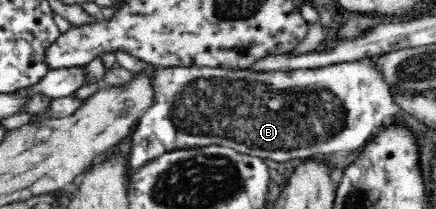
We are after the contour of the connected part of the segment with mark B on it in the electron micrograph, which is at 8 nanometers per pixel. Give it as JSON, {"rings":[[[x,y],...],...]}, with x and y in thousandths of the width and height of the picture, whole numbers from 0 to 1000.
{"rings":[[[878,258],[869,268],[839,268],[839,278],[830,273],[826,287],[807,287],[807,297],[775,297],[775,306],[757,306],[752,316],[729,316],[729,325],[674,325],[674,335],[628,335],[628,344],[596,344],[594,335],[573,330],[532,330],[518,335],[505,321],[495,321],[493,330],[482,325],[459,325],[459,321],[385,321],[385,325],[362,325],[351,344],[351,416],[356,421],[356,459],[358,488],[351,493],[349,517],[339,517],[330,545],[326,545],[326,565],[314,584],[312,617],[307,622],[307,641],[303,641],[303,699],[300,727],[291,746],[294,766],[294,842],[296,852],[307,837],[307,823],[323,804],[333,780],[346,775],[351,756],[362,756],[367,737],[376,737],[376,727],[385,727],[390,718],[413,718],[422,708],[450,708],[459,699],[482,699],[482,694],[505,694],[516,699],[530,713],[537,713],[555,737],[571,737],[599,761],[617,756],[624,770],[633,770],[638,780],[658,775],[670,766],[672,756],[686,761],[706,761],[716,751],[720,737],[757,737],[761,727],[784,727],[784,718],[819,718],[830,694],[839,689],[839,679],[853,660],[853,641],[862,632],[862,622],[872,622],[881,589],[892,579],[894,565],[904,565],[906,545],[915,536],[917,522],[908,493],[904,493],[899,440],[890,431],[885,378],[881,373],[878,344],[865,316],[865,297],[869,278]]]}

